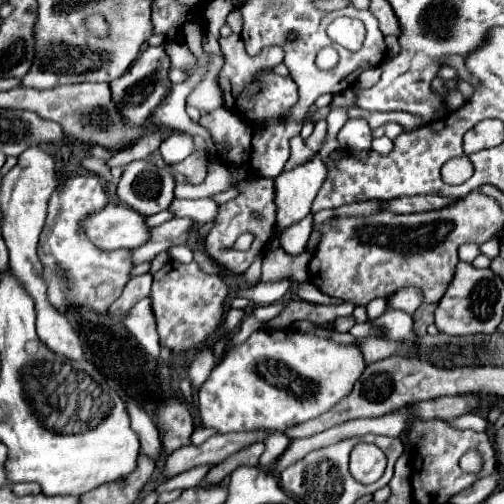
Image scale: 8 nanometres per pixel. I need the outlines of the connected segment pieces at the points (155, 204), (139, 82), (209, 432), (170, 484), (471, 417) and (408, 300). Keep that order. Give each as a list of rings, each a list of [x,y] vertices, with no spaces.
[[[134,161],[124,167],[124,175],[118,183],[118,197],[128,207],[144,213],[144,215],[156,215],[170,207],[174,201],[174,173],[164,165],[154,165],[152,161]]]
[[[166,43],[158,45],[158,47],[146,47],[140,55],[140,59],[136,59],[130,67],[130,71],[126,71],[120,79],[112,81],[112,97],[120,109],[120,113],[126,117],[128,123],[132,125],[142,125],[150,119],[152,111],[162,103],[162,99],[166,97],[166,93],[170,91],[172,83],[168,79],[172,65],[170,65],[170,57],[166,53]]]
[[[196,428],[190,437],[190,442],[192,445],[200,445],[216,433],[217,431],[213,428]]]
[[[210,465],[194,467],[194,469],[190,469],[190,471],[184,471],[184,473],[172,477],[172,479],[160,483],[160,485],[156,487],[156,493],[172,491],[172,489],[188,489],[188,487],[194,487],[194,485],[198,485],[198,483],[204,479],[204,475],[208,473],[208,469],[210,469]]]
[[[467,413],[446,423],[458,429],[473,429],[477,432],[484,432],[488,425],[487,420],[477,413]]]
[[[404,287],[402,291],[396,291],[388,309],[402,309],[406,313],[414,313],[422,303],[422,291],[416,287]]]

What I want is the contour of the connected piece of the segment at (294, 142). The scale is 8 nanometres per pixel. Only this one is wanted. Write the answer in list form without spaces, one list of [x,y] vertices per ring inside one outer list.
[[[301,135],[294,136],[290,140],[291,153],[288,162],[284,167],[284,171],[291,170],[296,165],[306,162],[314,154],[311,149],[306,147],[304,141],[305,140]]]

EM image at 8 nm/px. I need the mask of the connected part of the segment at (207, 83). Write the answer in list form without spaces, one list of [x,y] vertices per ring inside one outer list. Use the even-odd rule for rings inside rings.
[[[207,53],[209,67],[204,76],[204,81],[188,95],[188,105],[200,111],[214,111],[223,105],[223,94],[216,83],[217,75],[224,64],[220,56]]]

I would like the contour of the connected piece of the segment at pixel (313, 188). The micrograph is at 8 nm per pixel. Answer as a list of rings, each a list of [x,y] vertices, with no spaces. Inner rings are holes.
[[[314,155],[314,159],[308,161],[306,165],[282,173],[274,181],[276,215],[278,225],[282,229],[286,229],[288,225],[300,221],[310,213],[318,187],[322,187],[324,181],[326,181],[326,167],[318,159],[318,155]]]

